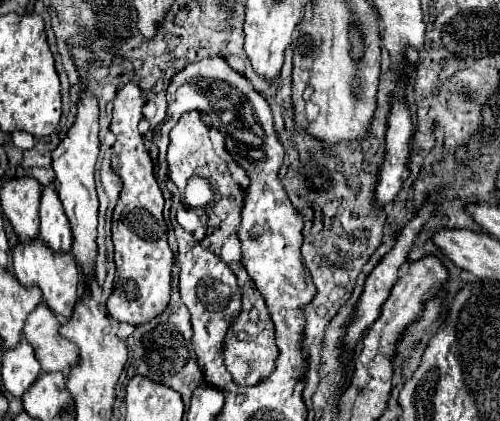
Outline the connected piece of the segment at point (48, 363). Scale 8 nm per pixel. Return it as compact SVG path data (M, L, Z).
M44 302L28 316L24 338L32 344L44 372L62 372L68 376L70 368L80 362L78 348L60 336L60 320Z

